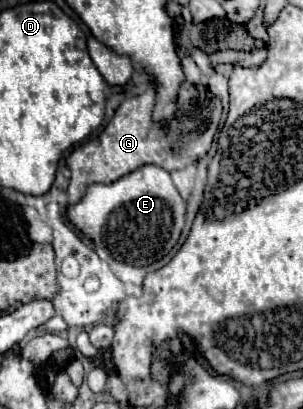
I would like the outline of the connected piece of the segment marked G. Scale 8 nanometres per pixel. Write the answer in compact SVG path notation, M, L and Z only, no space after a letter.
M149 86L147 92L135 98L127 98L117 108L115 116L97 138L81 144L77 150L69 154L67 158L67 166L71 170L71 180L67 188L69 204L75 204L85 194L89 184L115 182L121 176L145 164L157 164L169 172L179 170L185 168L191 160L199 160L207 154L221 118L221 102L217 98L205 92L203 86L181 86L179 112L169 132L163 132L159 126L153 124L151 120L153 106L155 106L155 90L153 86Z

